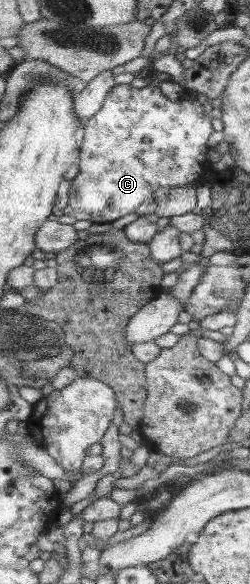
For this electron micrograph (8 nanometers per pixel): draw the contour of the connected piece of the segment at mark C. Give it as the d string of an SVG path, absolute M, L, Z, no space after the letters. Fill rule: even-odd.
M150 83L142 89L134 89L132 85L116 85L108 95L102 110L94 117L85 122L85 135L86 141L81 149L81 159L79 164L79 173L72 179L72 188L70 188L70 203L69 206L63 210L66 215L74 216L76 219L86 219L93 223L111 223L128 215L128 213L134 213L142 203L146 203L154 195L154 191L158 191L162 188L174 188L186 185L191 185L194 181L202 179L202 175L206 175L206 169L211 166L211 163L206 159L208 157L208 149L211 148L210 136L215 135L214 127L212 127L211 115L204 113L204 107L197 101L185 101L174 102L163 93L160 87L160 83Z

